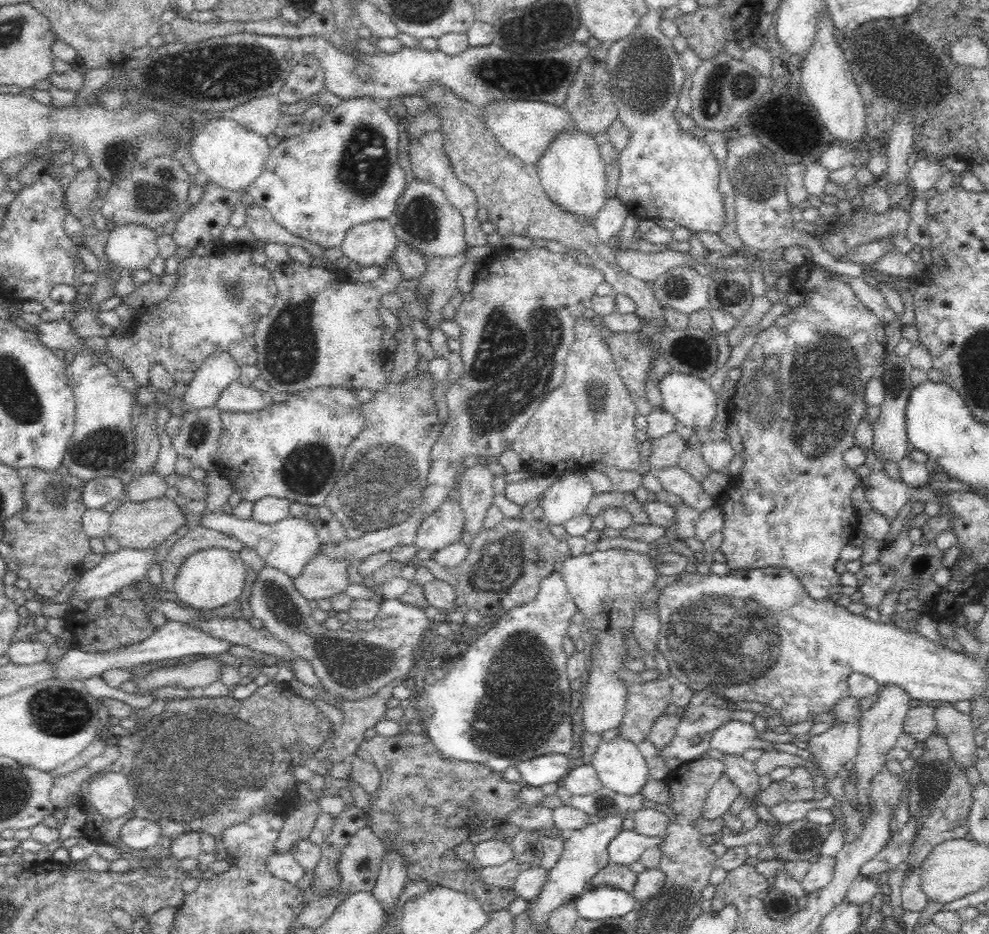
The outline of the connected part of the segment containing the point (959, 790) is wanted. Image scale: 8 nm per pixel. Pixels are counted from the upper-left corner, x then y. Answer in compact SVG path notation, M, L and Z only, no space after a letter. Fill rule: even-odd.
M934 733L924 742L924 754L915 762L908 786L910 820L917 820L921 828L904 862L905 870L922 866L936 846L948 840L964 839L970 833L972 795L966 772L953 760L947 741L940 734Z

